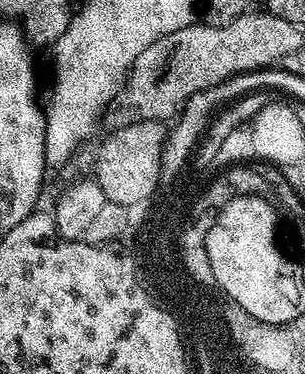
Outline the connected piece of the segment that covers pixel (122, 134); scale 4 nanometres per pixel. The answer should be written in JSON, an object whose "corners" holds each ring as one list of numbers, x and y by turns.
{"corners":[[138,118,135,124,126,124,110,132,98,148,92,176,98,181,107,200,131,204,146,196,150,189,157,189,154,178,161,178,161,150,166,145,167,129,161,128,154,118]]}

